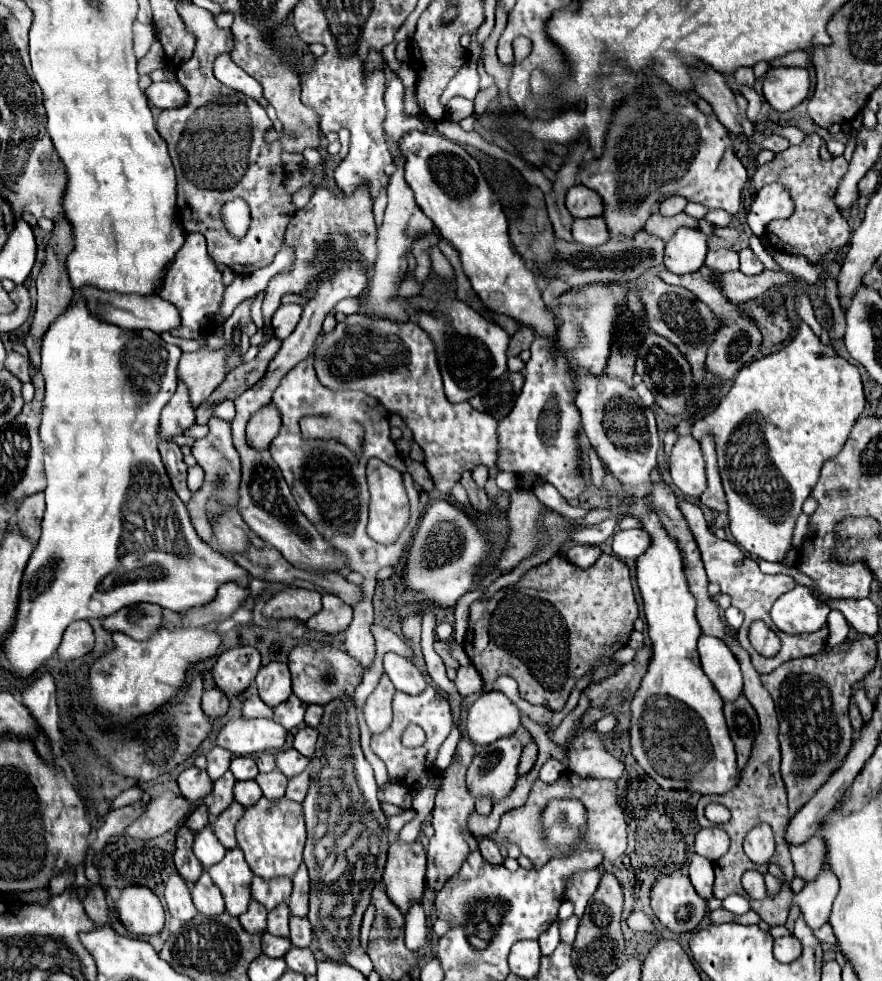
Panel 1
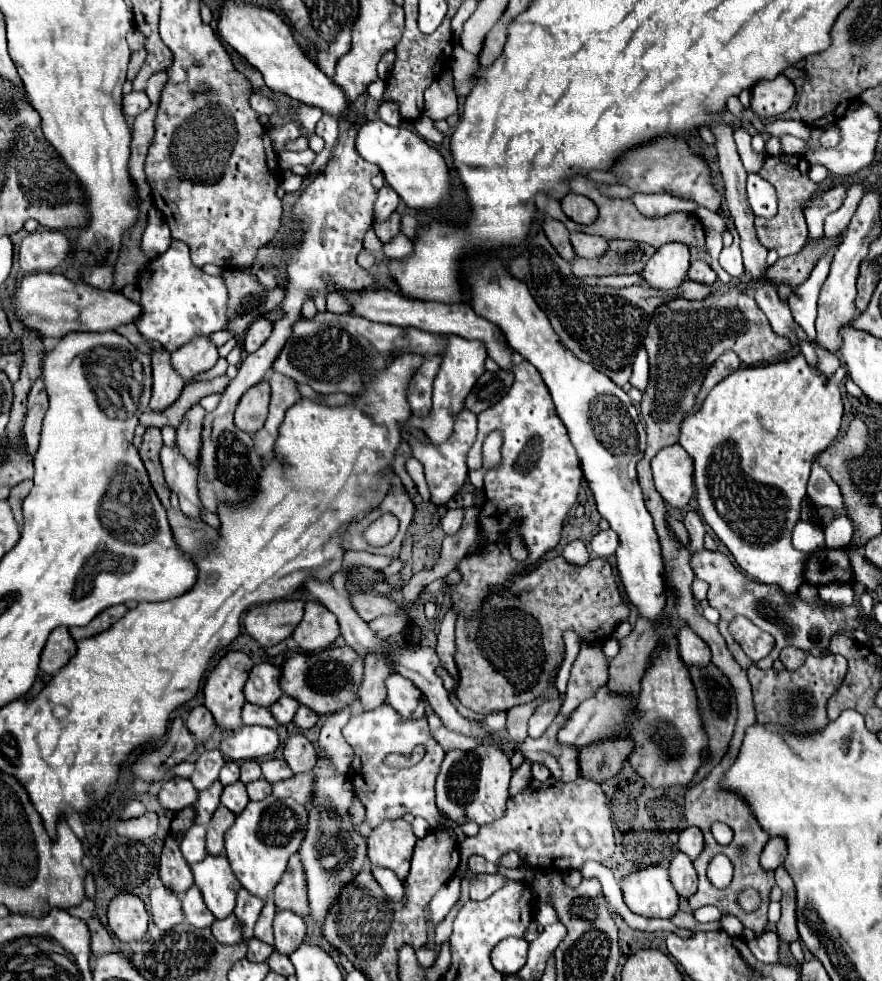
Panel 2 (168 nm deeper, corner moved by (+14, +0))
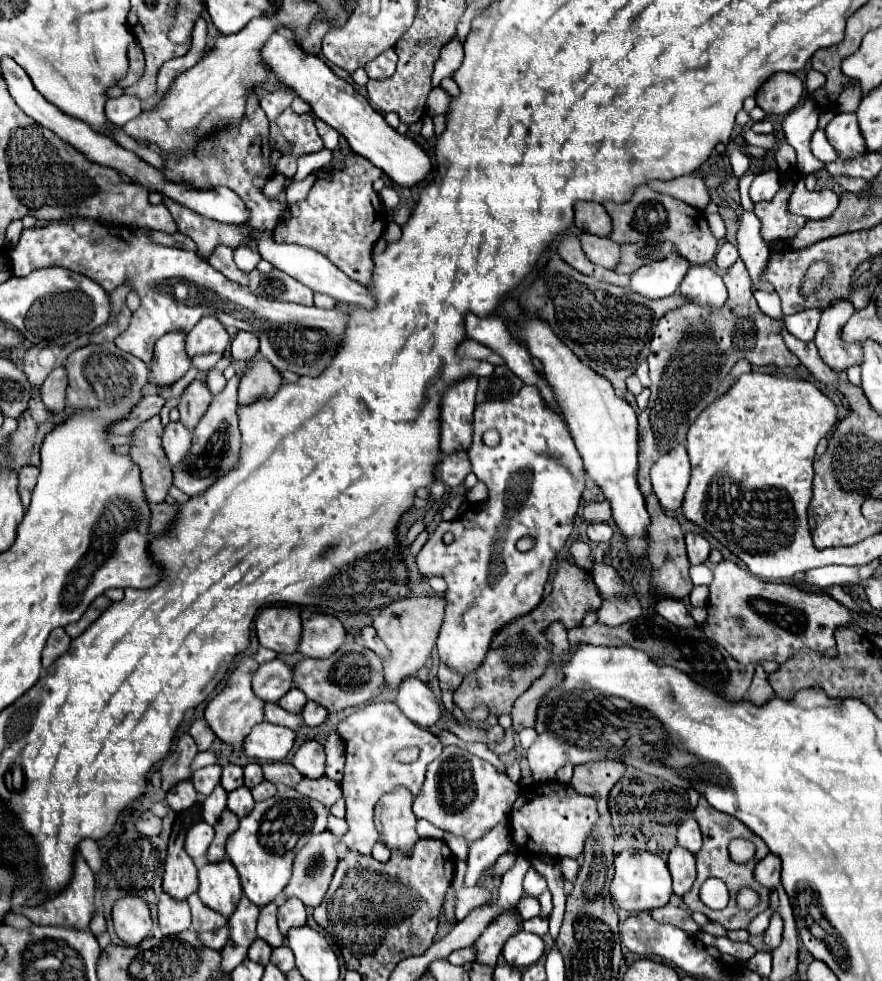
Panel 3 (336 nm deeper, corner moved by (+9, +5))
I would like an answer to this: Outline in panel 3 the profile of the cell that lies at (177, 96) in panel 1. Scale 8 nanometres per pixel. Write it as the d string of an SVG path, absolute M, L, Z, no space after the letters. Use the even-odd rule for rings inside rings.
M121 95L117 99L107 99L107 103L105 103L107 121L117 127L123 127L129 119L135 119L141 111L143 111L141 101L135 97L129 97L129 95Z

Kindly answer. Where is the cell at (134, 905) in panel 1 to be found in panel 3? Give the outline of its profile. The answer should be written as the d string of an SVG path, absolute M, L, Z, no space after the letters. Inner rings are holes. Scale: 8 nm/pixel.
M121 897L113 905L115 933L127 945L139 945L151 931L151 913L143 899Z

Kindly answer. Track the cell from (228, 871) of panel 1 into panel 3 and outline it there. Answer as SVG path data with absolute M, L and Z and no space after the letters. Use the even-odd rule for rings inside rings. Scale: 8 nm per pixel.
M229 859L207 863L199 869L199 899L209 909L229 917L243 897L237 871Z

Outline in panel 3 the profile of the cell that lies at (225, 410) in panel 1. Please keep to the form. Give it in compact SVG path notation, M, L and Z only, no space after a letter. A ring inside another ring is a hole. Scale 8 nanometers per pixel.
M209 369L207 371L207 387L209 387L209 391L213 393L213 395L217 395L217 393L221 393L223 391L223 387L225 387L225 377L223 377L223 373L219 371L219 369Z

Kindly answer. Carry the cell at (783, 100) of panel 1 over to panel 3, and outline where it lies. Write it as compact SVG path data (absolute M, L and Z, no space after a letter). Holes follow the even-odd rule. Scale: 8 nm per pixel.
M775 73L757 91L757 105L769 115L789 113L803 95L803 81L793 73Z

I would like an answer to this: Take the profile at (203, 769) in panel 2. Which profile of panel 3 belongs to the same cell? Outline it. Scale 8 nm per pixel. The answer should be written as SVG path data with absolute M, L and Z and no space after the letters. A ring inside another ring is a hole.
M209 765L209 767L193 771L191 783L193 783L195 791L199 793L199 797L205 799L219 785L219 779L221 779L221 767L219 765Z

